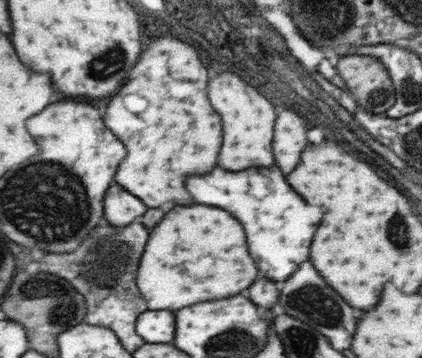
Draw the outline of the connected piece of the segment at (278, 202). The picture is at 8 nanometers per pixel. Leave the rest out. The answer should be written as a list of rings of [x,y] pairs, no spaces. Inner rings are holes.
[[[276,166],[270,170],[240,170],[236,174],[216,168],[204,176],[188,178],[188,190],[192,190],[192,198],[198,204],[228,210],[244,222],[244,230],[248,230],[248,254],[264,278],[274,282],[286,280],[300,262],[308,260],[308,246],[322,212],[316,206],[308,206],[290,190]]]

